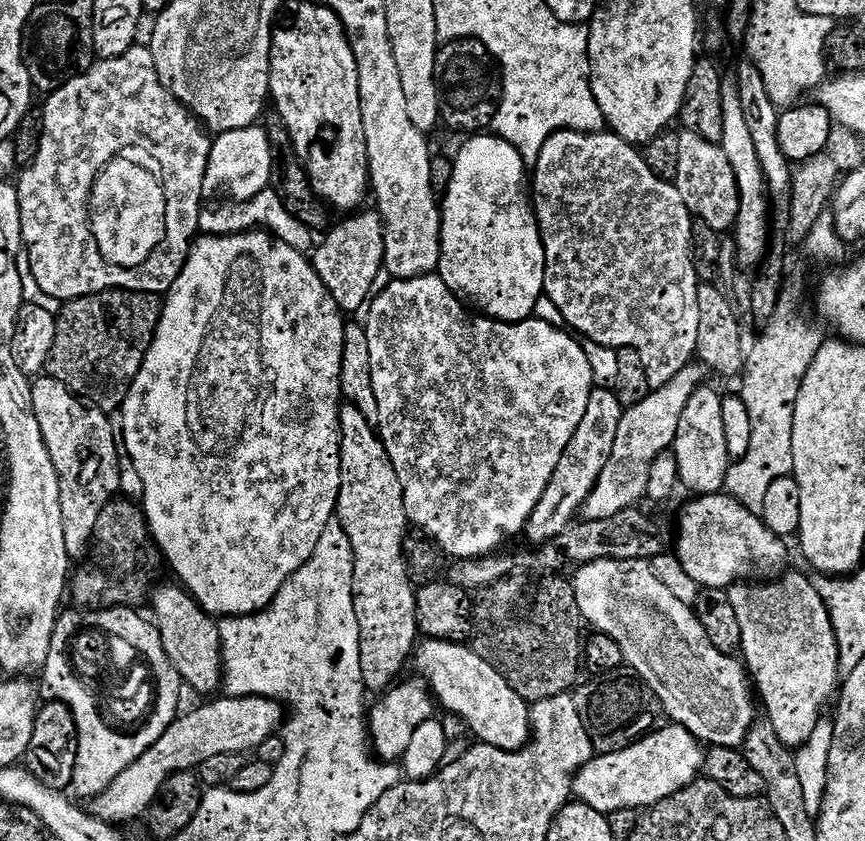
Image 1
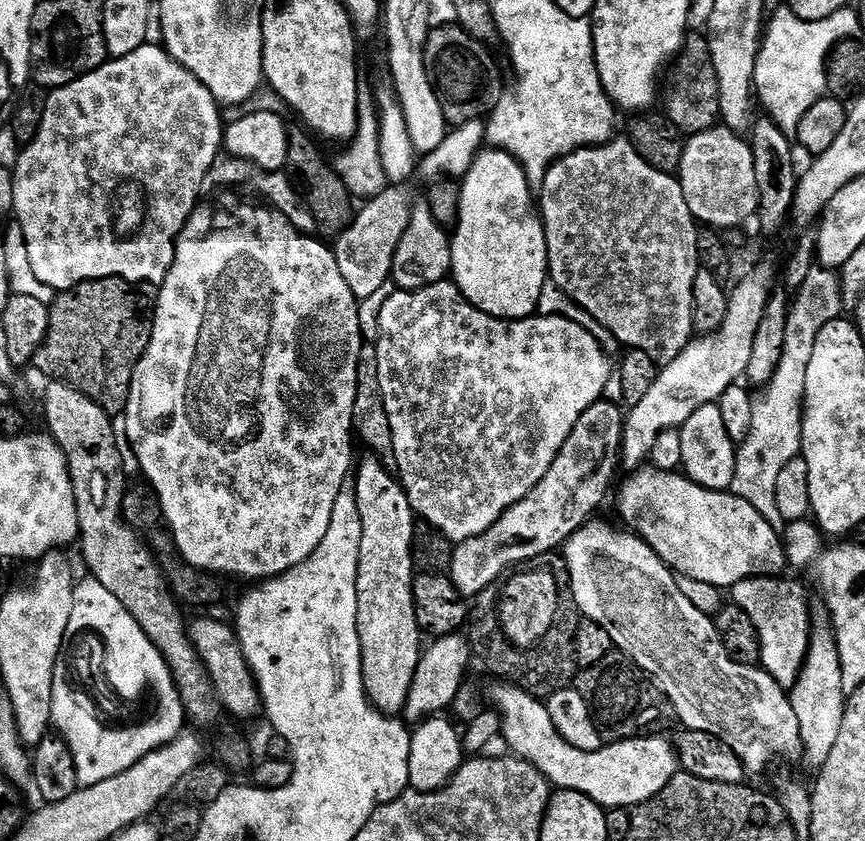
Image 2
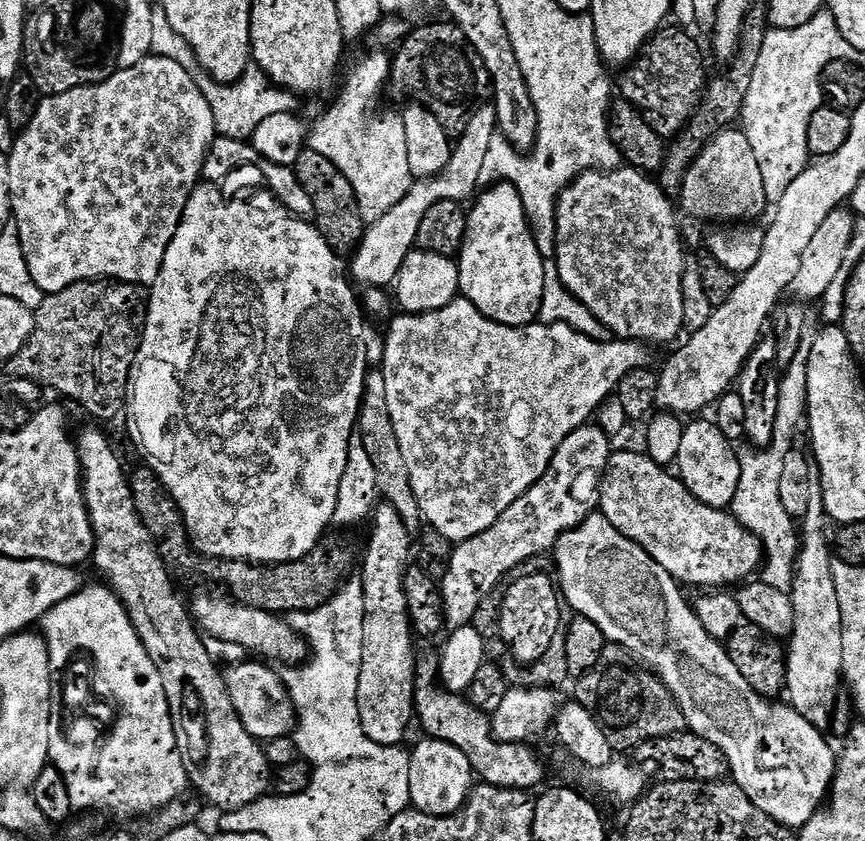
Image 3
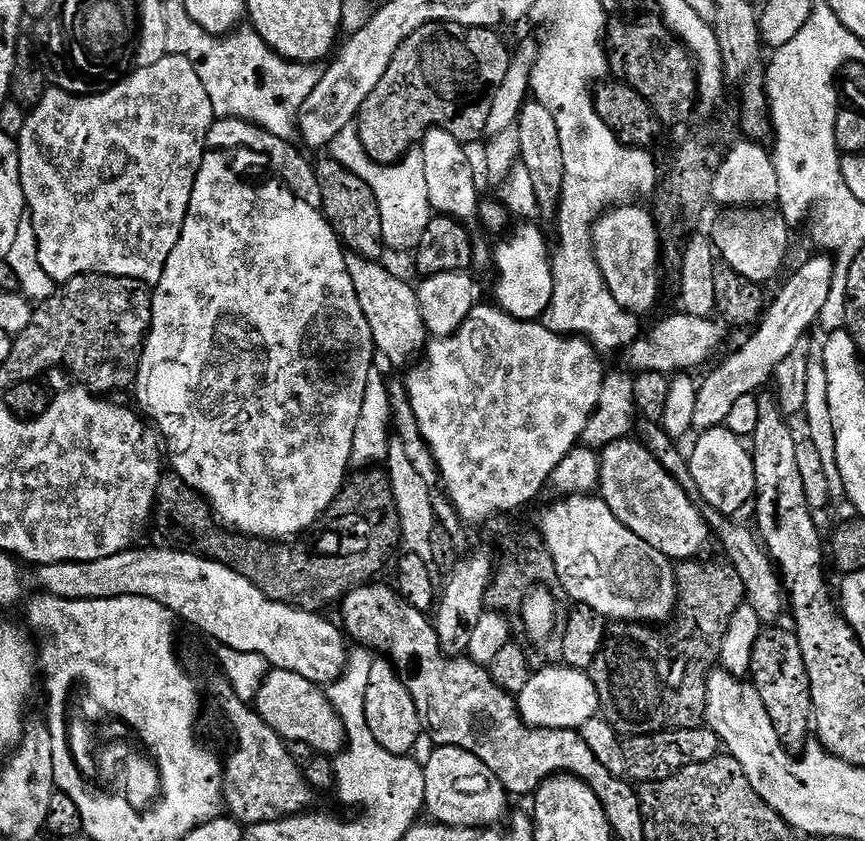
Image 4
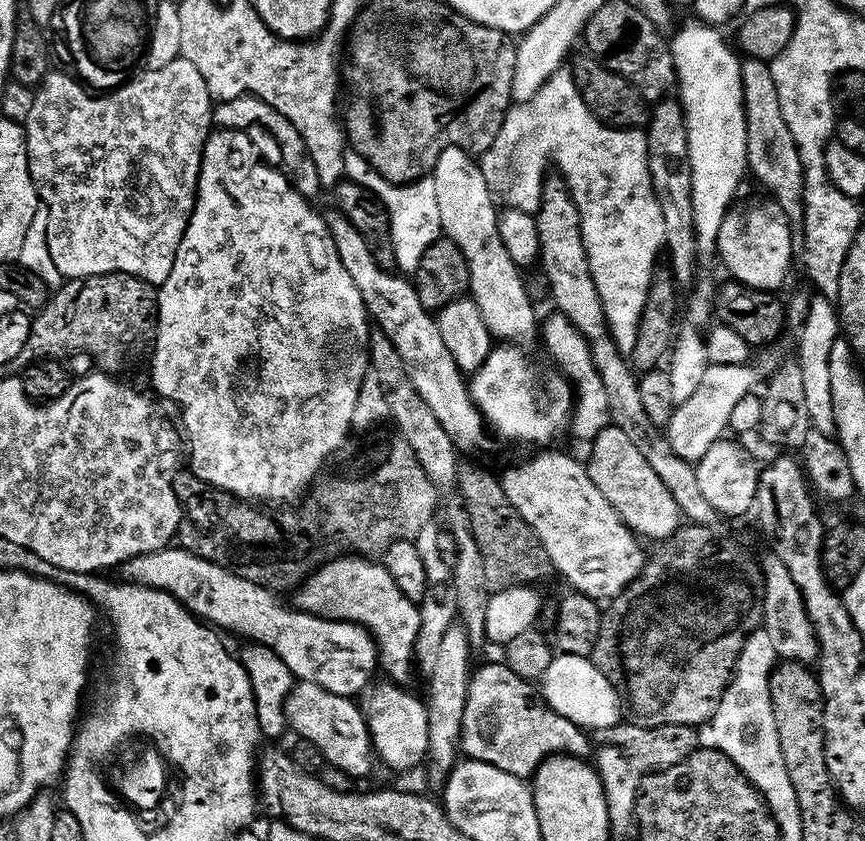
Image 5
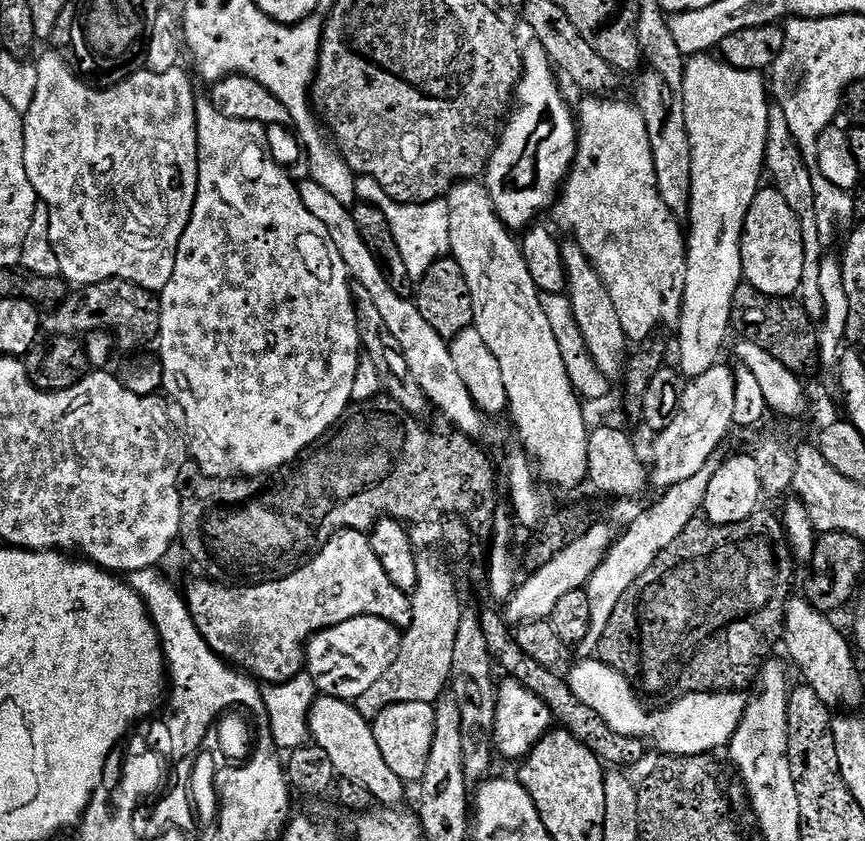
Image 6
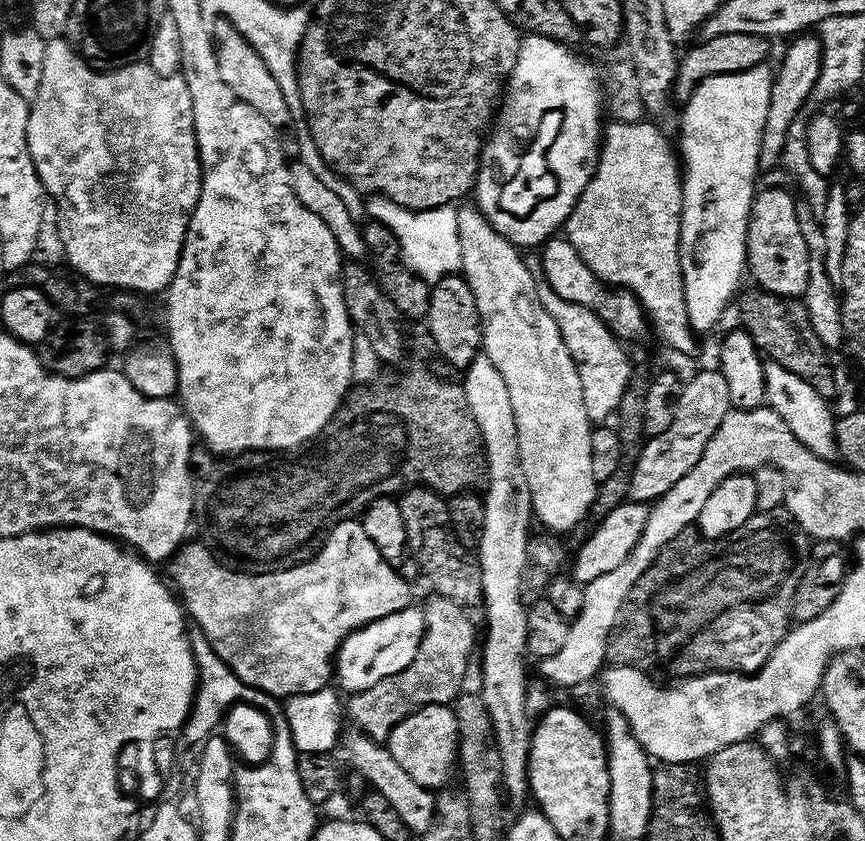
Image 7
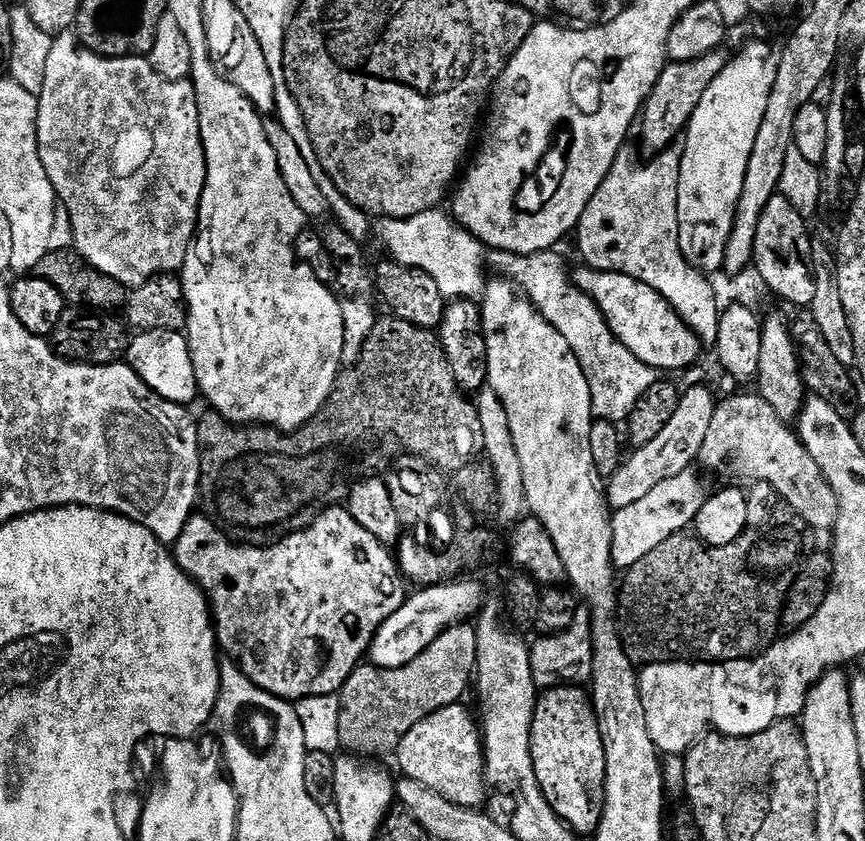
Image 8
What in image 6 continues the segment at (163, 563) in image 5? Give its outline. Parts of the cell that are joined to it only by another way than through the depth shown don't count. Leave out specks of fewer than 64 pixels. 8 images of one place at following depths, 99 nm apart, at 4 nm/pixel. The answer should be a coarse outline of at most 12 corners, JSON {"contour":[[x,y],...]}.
{"contour":[[364,615],[317,632],[306,672],[354,702],[389,670],[401,629]]}

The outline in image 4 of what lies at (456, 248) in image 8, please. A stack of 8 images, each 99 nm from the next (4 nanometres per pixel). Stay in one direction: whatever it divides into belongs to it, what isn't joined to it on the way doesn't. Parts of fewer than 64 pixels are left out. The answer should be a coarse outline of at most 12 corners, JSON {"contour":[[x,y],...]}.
{"contour":[[358,130],[330,156],[378,198],[385,249],[415,249],[434,215],[423,151],[376,164]]}

